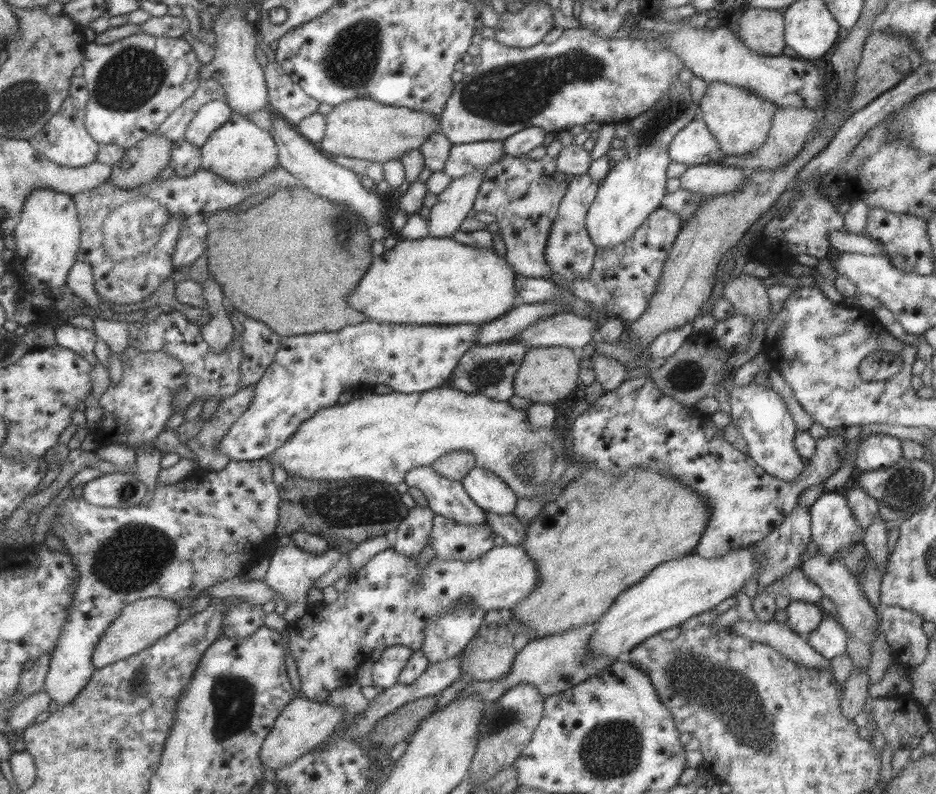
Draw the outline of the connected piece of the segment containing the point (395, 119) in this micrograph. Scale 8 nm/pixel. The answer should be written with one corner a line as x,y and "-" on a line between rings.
352,98
332,106
324,120
323,136
316,144
319,151
330,157
348,156
382,163
398,159
406,150
417,149
429,133
438,131
441,118
420,110
389,106
370,98

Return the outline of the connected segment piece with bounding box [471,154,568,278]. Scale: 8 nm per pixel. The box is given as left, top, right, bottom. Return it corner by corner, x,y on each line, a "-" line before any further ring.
503,154
492,163
483,171
483,180
472,204
472,215
497,222
506,246
505,262
515,274
550,278
544,250
549,227
568,184
555,182
551,176
545,177
540,160
530,159
527,155
513,157

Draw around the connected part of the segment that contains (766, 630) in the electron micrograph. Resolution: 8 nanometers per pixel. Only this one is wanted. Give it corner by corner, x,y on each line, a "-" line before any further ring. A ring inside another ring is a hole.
742,588
733,592
732,597
736,600
736,603
731,608
725,610
721,616
717,616
717,618
713,620
713,624
710,626
712,631
729,628
729,630
734,630
737,634
749,638
750,641
760,642
759,644
765,644
769,646
769,648
773,648
775,652
779,652
781,656
787,657
798,665
807,668
815,667
830,670
830,661
815,652
815,650
809,646
807,639
792,631
786,623
775,622
772,618
767,622
761,622
757,618
755,611
751,608
751,599
745,595

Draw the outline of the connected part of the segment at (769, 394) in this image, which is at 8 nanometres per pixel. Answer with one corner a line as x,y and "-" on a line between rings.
752,381
747,386
733,388
728,396
731,408
730,422
747,443
747,454
753,462
761,466
769,476
785,482
791,482
800,476
805,461
793,447
793,436
798,428
779,394

